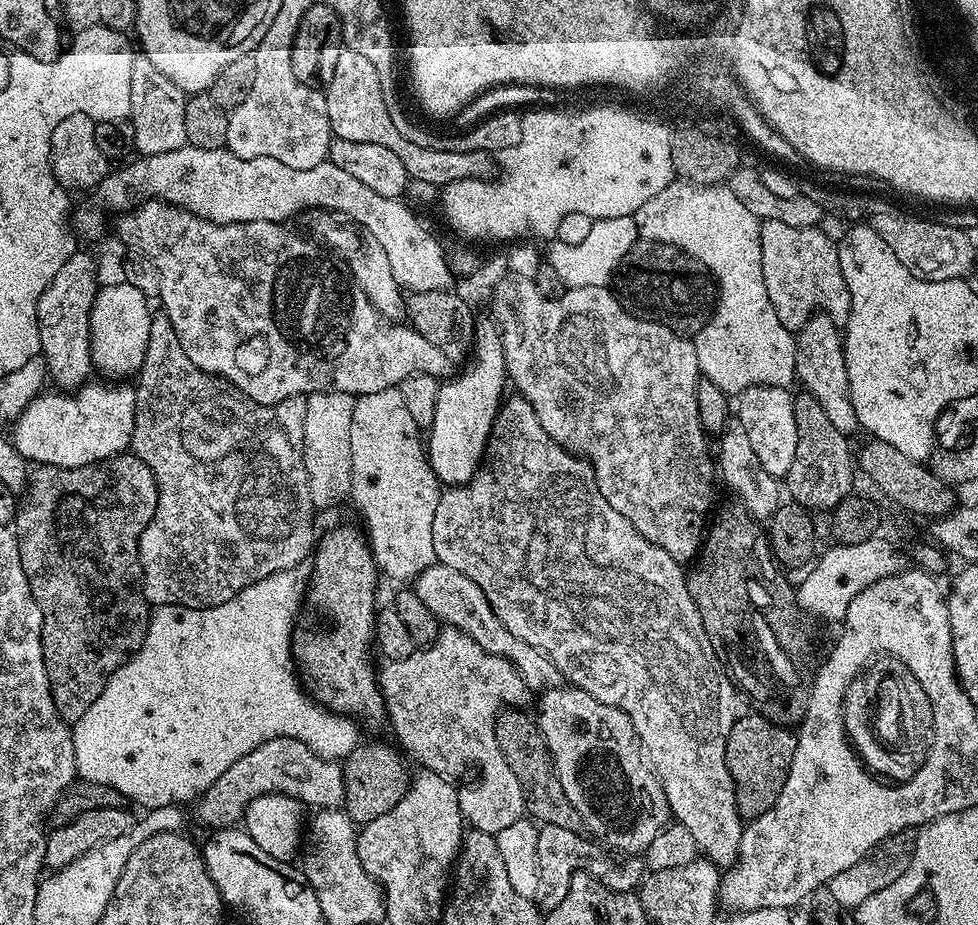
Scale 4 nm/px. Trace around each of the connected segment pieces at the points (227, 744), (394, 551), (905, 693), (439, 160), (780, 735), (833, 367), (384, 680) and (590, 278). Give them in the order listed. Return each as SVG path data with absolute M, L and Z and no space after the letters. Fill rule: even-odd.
M307 563L296 565L296 567L270 574L270 578L262 578L262 582L254 582L254 586L246 586L230 602L222 602L213 608L187 608L177 604L161 604L153 607L148 621L148 633L142 642L142 646L134 653L123 666L116 671L108 685L98 694L94 706L82 714L71 725L72 741L74 742L74 758L76 759L76 775L81 780L98 782L102 786L114 786L129 801L136 804L145 804L145 809L166 807L171 804L187 805L195 801L214 782L218 782L221 774L226 774L242 754L250 754L254 746L258 746L263 740L269 740L271 736L289 736L295 740L306 742L310 750L314 750L324 760L339 761L349 756L361 743L362 736L356 729L357 721L343 714L329 712L327 708L316 703L307 691L302 687L302 681L298 675L298 669L292 659L292 630L302 611L302 601L308 591L308 577L310 568Z
M399 387L378 390L378 394L366 394L356 397L354 406L354 418L350 418L350 462L352 463L352 490L350 493L351 503L356 503L356 508L360 511L360 516L364 519L363 527L366 529L368 545L372 547L372 557L376 562L377 569L384 572L392 580L404 580L400 582L412 582L416 577L425 572L431 564L437 563L436 551L434 550L434 510L438 510L438 498L442 491L442 485L432 473L432 468L428 464L426 444L422 439L422 429L414 422L410 409L402 399Z
M895 658L887 662L889 664L882 665L880 669L876 669L876 666L869 667L846 690L844 731L861 761L873 773L892 782L903 782L919 770L928 754L932 738L932 707L918 678L908 672L906 665ZM880 696L888 700L884 704L885 710L892 712L893 718L900 721L900 736L896 736L894 725L880 724Z
M345 48L342 54L338 54L334 78L330 78L323 95L335 139L346 142L374 142L378 146L386 146L386 150L398 154L398 159L402 161L402 166L406 166L412 180L443 186L459 180L480 178L485 173L497 171L498 164L491 152L447 152L430 150L426 146L414 146L414 142L402 134L400 126L390 122L390 110L386 106L386 98L382 96L382 82L374 70L374 62L362 58L362 54L354 50Z
M745 714L732 723L730 738L726 738L726 766L736 787L736 808L741 817L760 816L782 794L786 774L796 749L796 732L767 720L759 714Z
M817 312L807 320L795 333L796 338L796 380L801 384L803 391L814 394L818 402L822 405L822 410L826 410L826 415L830 417L830 423L838 430L846 434L852 434L860 428L858 414L854 412L854 402L850 398L850 386L848 385L848 375L846 374L846 358L844 357L844 337L841 325L835 324L825 312Z
M445 627L436 640L406 658L383 665L378 672L380 691L384 695L386 720L392 723L392 730L400 739L399 747L413 761L421 760L430 772L447 776L457 772L459 763L466 757L470 738L473 741L496 736L496 717L505 706L524 706L530 695L527 682L509 660L490 654L474 638L459 628Z
M631 216L593 220L587 226L588 233L573 244L557 239L552 242L557 244L547 245L549 248L546 263L554 266L555 272L561 276L564 287L568 290L587 290L590 286L608 288L612 277L616 275L616 267L622 262L622 258L626 258L626 254L636 245L638 239L636 221Z

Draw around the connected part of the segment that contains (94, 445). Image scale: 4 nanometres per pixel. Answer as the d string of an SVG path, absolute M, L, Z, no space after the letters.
M93 382L84 383L81 388L71 392L68 390L45 390L34 398L34 402L30 402L30 406L26 406L26 410L14 421L13 432L10 432L10 439L14 447L18 450L18 454L23 456L25 460L33 465L49 464L50 466L62 466L63 468L77 468L78 466L86 466L93 464L99 460L105 460L111 456L119 456L129 451L132 435L134 434L134 414L136 413L136 389L128 382L100 382L104 384L92 384Z

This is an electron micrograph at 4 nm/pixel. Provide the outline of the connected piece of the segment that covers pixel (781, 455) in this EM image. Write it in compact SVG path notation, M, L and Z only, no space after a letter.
M752 384L739 397L740 412L738 419L750 438L750 446L754 454L758 454L758 462L762 462L762 468L768 474L777 478L787 477L790 470L790 462L794 462L794 450L798 446L798 425L794 422L793 393L787 387L779 388L773 384Z

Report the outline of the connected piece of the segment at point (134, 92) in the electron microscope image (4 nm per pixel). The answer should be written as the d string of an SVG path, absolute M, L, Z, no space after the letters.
M143 54L133 55L130 62L130 119L134 126L134 148L141 157L153 156L154 154L170 154L170 150L178 150L188 144L186 138L186 93L162 70L154 67L154 62Z

